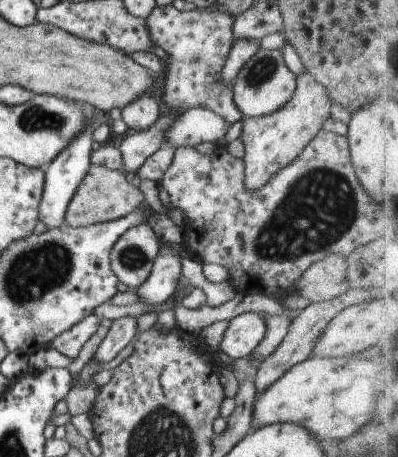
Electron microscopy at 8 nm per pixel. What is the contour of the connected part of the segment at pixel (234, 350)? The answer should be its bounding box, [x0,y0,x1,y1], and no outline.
[215,313,266,358]

